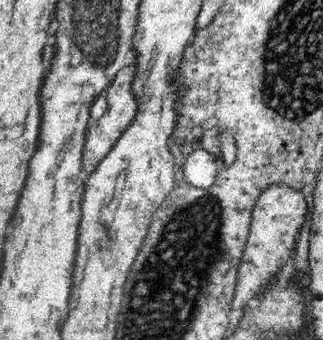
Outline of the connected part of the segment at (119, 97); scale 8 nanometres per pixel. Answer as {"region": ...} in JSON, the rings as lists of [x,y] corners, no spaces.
{"region":[[[137,58],[117,71],[111,85],[105,89],[106,112],[99,119],[88,122],[82,147],[82,171],[85,176],[99,165],[99,162],[115,147],[117,139],[125,133],[125,129],[137,119],[141,98],[137,98],[137,92],[134,89],[135,75],[137,75]]]}

